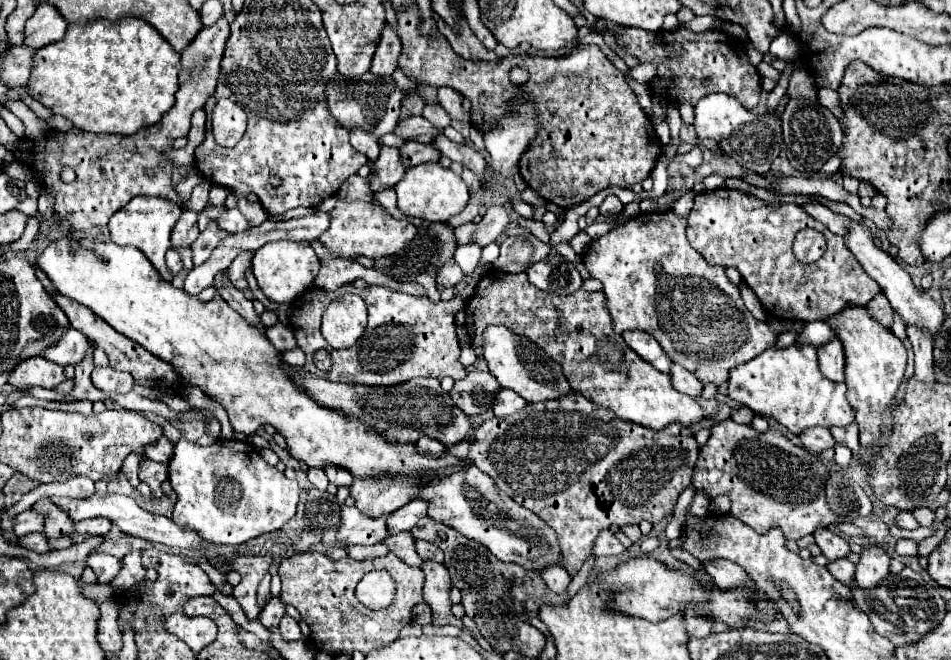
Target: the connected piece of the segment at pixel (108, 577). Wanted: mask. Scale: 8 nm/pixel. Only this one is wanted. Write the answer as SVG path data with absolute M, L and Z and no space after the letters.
M93 550L93 552L89 554L87 566L95 570L97 580L99 580L101 584L109 584L109 582L119 574L119 570L121 570L121 562L119 562L115 556L105 554L105 552L97 552L97 550Z

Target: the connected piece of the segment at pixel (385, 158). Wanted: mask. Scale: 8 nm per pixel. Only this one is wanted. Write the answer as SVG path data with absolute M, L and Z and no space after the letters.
M381 148L379 158L371 164L371 174L369 174L369 186L371 192L381 192L385 188L393 188L405 174L405 168L399 160L399 150L397 148Z

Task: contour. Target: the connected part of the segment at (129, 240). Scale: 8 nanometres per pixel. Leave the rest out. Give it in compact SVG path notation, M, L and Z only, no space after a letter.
M135 196L131 202L127 202L127 206L123 206L123 210L115 212L115 216L109 220L111 240L115 244L131 244L131 246L139 248L151 260L151 264L157 268L161 278L169 282L173 278L173 274L165 266L165 252L171 246L169 236L171 236L175 222L179 220L179 216L181 216L181 206L175 202L167 202L165 198Z

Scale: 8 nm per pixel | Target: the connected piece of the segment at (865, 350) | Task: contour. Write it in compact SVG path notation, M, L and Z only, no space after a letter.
M851 306L835 318L827 318L835 326L835 336L843 342L845 350L845 384L847 400L855 410L855 420L859 424L859 440L865 448L877 448L881 438L881 418L891 408L895 392L903 380L907 350L903 342L883 324L873 322L865 306Z

